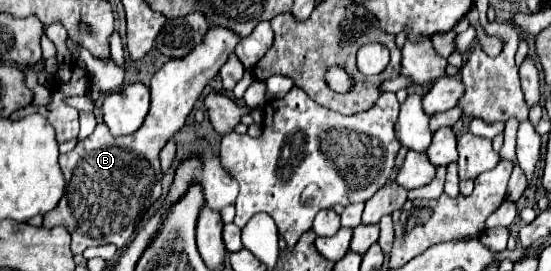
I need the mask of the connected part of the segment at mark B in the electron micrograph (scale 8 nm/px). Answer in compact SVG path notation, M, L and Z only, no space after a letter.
M208 29L204 41L194 47L192 53L168 61L154 73L150 83L150 111L136 133L112 137L108 127L98 123L88 139L80 141L70 153L60 155L60 167L66 175L66 191L60 203L44 215L44 227L66 227L72 235L74 255L82 255L84 249L94 245L114 243L118 249L128 245L144 213L162 195L162 171L158 163L160 149L184 127L196 99L226 63L238 41L240 39L230 29Z

